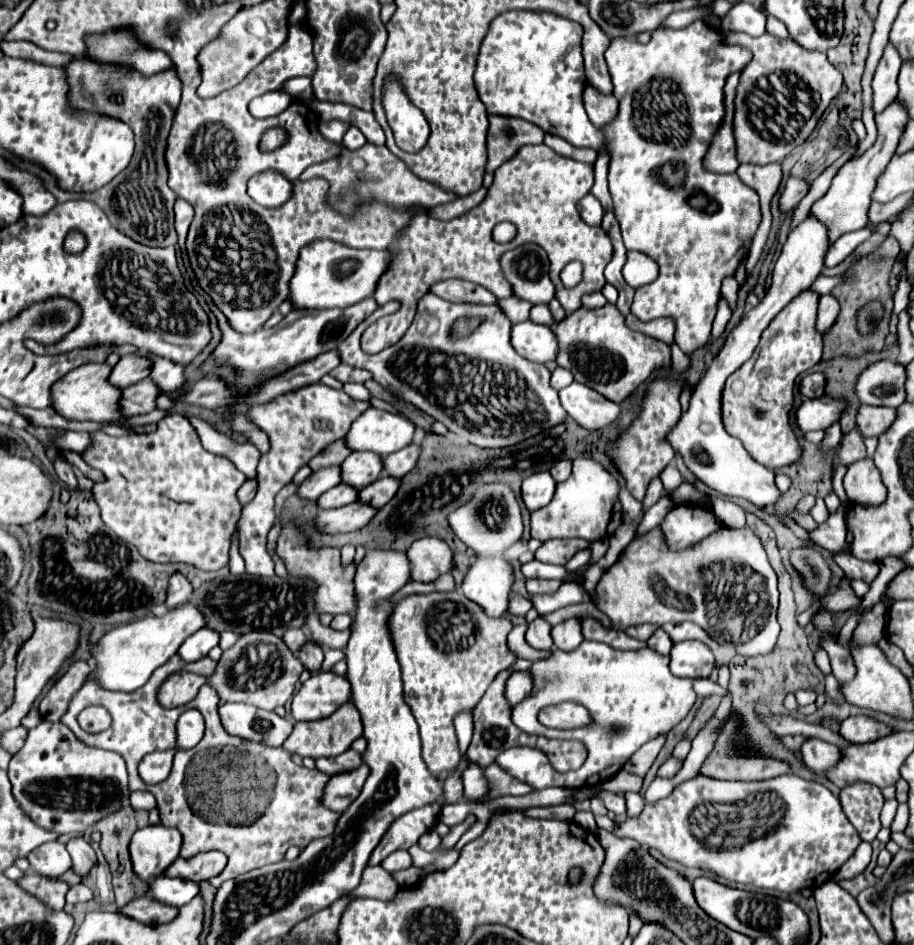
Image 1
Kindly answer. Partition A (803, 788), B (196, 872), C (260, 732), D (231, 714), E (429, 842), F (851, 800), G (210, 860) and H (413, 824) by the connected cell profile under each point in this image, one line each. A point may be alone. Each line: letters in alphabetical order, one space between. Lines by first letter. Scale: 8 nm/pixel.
A
B G
C D
E
F
H

